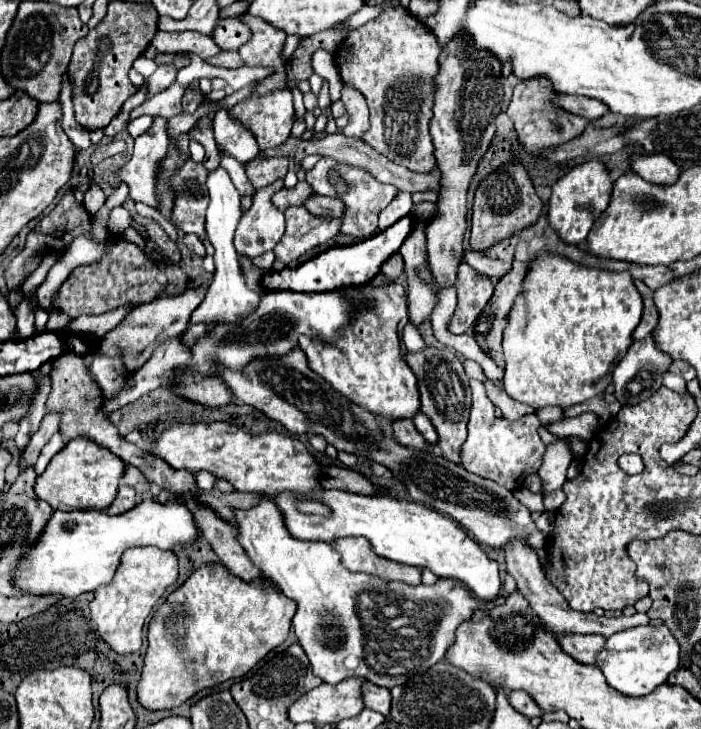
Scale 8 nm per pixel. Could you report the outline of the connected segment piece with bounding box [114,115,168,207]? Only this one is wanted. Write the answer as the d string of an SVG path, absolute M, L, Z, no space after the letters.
M156 115L152 127L136 137L132 159L114 171L114 175L129 187L135 202L156 207L156 165L168 151L168 119Z

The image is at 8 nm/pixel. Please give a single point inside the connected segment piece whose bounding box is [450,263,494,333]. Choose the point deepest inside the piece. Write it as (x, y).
(474, 289)

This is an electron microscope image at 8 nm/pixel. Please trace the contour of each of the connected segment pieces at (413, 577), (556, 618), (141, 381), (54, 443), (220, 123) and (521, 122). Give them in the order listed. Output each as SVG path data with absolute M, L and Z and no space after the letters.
M362 537L330 541L330 545L334 545L334 549L342 555L342 565L350 571L362 571L368 575L376 575L380 579L402 581L408 585L420 583L420 569L378 557L370 549L370 543Z
M514 539L506 551L506 569L508 573L516 579L518 583L518 591L524 595L524 599L530 603L530 607L534 609L534 613L540 617L542 627L546 627L546 631L554 633L554 635L570 635L570 633L600 633L604 637L610 637L612 633L630 629L630 627L638 627L638 625L648 625L648 615L646 613L636 613L632 617L596 617L594 613L582 613L582 611L574 611L570 605L566 605L566 599L562 597L562 593L558 593L558 589L554 589L554 585L550 585L550 581L546 581L544 571L540 567L540 559L536 555L534 549L528 549L528 545L522 539Z
M180 337L168 339L166 343L162 343L154 355L142 365L142 369L138 369L138 373L134 375L134 387L132 389L124 389L114 401L106 401L104 409L108 413L136 401L140 395L156 389L163 384L163 378L174 365L182 365L190 359L190 351L186 345L182 345Z
M56 433L46 445L44 445L44 449L42 449L42 453L40 453L40 457L38 457L38 463L34 465L34 469L36 469L36 475L42 475L44 473L44 469L46 469L46 465L48 465L48 461L62 449L62 445L64 445L64 441L62 441L62 437L60 437L60 433Z
M228 109L214 113L214 135L218 149L230 153L240 163L246 163L260 153L254 133L250 133L250 129L246 129L246 125L242 125L238 119L230 117Z
M546 77L518 81L518 85L514 87L514 95L512 95L512 101L510 101L506 113L512 119L514 129L518 131L520 143L530 153L538 153L540 149L562 145L562 143L578 137L588 127L588 121L584 117L576 117L574 113L566 113L566 111L556 111L558 105L554 105L554 101L552 101L554 95L558 95L558 93L550 85L550 81L546 81Z

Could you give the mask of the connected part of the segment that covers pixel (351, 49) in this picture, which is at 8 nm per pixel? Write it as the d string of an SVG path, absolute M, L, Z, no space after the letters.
M394 7L354 29L334 51L342 81L356 87L368 101L370 129L362 135L362 141L412 171L432 171L436 167L428 121L440 49L438 39L430 35L422 21L404 7Z

